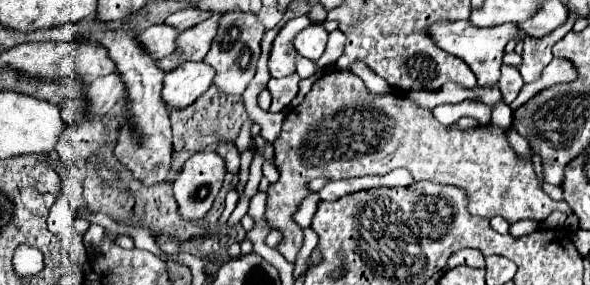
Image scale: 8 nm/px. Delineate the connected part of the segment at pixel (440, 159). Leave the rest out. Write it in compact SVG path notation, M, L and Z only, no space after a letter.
M329 71L317 79L303 103L285 117L281 135L273 147L281 177L267 189L265 221L271 229L281 231L283 239L277 251L289 263L295 261L299 243L303 241L293 213L307 195L305 185L315 177L339 181L363 175L387 175L393 169L405 167L417 181L435 181L465 189L471 215L489 219L498 215L511 224L522 219L533 220L541 229L553 211L571 215L565 201L553 201L541 189L531 161L513 153L507 133L501 127L493 123L473 129L441 125L431 115L431 109L419 107L409 97L369 93L365 83L351 71Z

